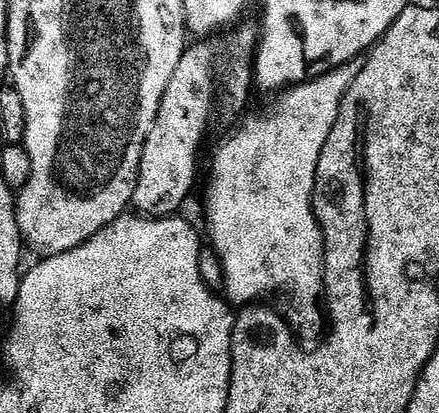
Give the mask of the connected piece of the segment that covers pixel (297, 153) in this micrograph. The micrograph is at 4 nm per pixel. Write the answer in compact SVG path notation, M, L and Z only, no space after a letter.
M359 60L347 61L342 67L281 92L280 102L265 117L250 122L237 137L230 138L212 161L212 182L208 185L204 216L206 226L212 232L212 245L216 248L214 257L225 275L223 292L227 300L233 306L248 307L251 301L276 297L277 303L284 308L282 313L289 326L304 343L315 342L321 336L320 328L326 325L326 313L321 305L324 295L324 236L312 209L318 159L322 147L326 147L326 139L330 139L330 131L334 131L342 99L359 75L360 66Z

